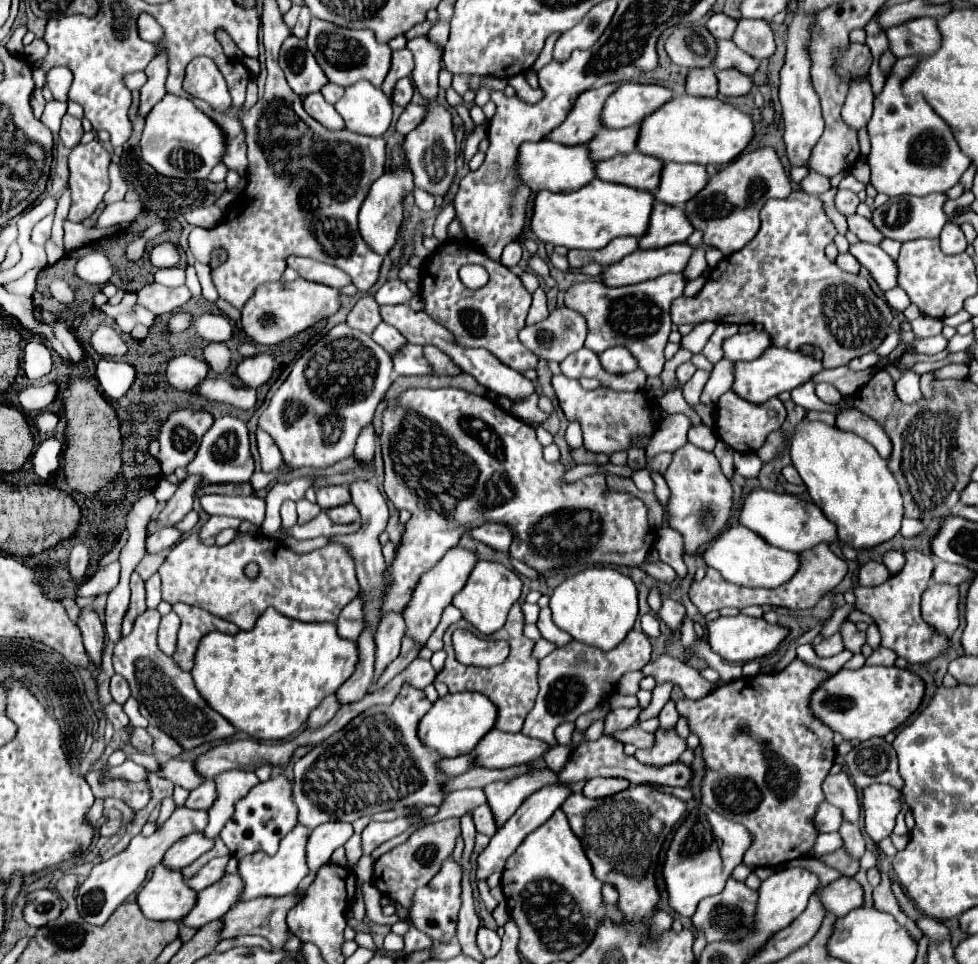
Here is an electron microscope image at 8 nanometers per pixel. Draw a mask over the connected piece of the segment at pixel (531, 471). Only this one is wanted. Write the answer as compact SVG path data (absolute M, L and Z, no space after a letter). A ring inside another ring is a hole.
M441 387L441 389L407 389L403 393L399 393L393 401L389 401L387 409L383 411L383 425L381 425L381 449L383 449L383 463L385 463L385 493L391 499L391 503L395 505L395 509L407 509L411 513L411 519L405 523L401 541L395 549L395 557L393 563L387 565L385 569L385 583L387 583L387 591L381 603L381 617L385 617L387 613L395 611L403 611L407 601L411 599L411 589L415 589L415 581L419 581L419 573L423 573L423 569L431 569L431 565L435 565L435 561L439 561L439 557L443 557L451 547L455 547L461 539L461 535L465 531L471 531L479 525L485 525L489 521L495 523L503 523L513 531L513 543L511 543L511 557L519 559L523 563L527 563L529 567L533 567L539 573L551 571L553 567L561 567L561 565L587 565L587 563L617 563L617 565L629 565L635 567L637 563L641 563L647 553L653 549L655 545L655 529L649 525L647 521L647 507L641 499L635 499L631 493L627 491L609 491L607 481L603 475L591 475L585 477L581 481L575 481L573 485L563 485L561 483L561 475L563 475L563 465L557 463L545 463L543 461L543 447L541 443L535 439L535 429L527 423L523 423L521 419L509 415L507 411L495 407L493 401L489 401L487 397L481 395L473 395L469 391L463 389L453 389L453 387Z

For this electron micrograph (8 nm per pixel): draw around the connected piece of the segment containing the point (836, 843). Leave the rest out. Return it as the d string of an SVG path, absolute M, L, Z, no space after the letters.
M821 833L817 837L815 845L813 845L813 857L819 859L819 857L823 857L827 853L833 853L833 851L837 851L841 847L843 847L843 841L841 841L839 833Z

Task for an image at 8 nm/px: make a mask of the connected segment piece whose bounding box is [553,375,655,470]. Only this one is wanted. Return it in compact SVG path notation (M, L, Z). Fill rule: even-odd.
M555 375L553 377L553 387L559 399L559 405L569 421L579 419L581 429L583 429L583 441L589 451L595 453L607 453L607 449L619 451L625 449L628 454L628 466L633 470L643 468L645 465L645 453L641 449L633 449L629 445L633 435L653 435L655 427L649 421L649 413L653 405L649 407L649 399L643 391L639 393L621 393L621 391L611 391L611 389L593 389L587 391L579 385L577 379L569 379L565 375Z

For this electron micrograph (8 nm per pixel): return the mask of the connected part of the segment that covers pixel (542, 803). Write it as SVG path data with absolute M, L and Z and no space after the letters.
M549 785L549 787L539 789L539 791L533 793L531 797L527 797L527 799L521 803L521 807L515 811L515 815L513 815L503 827L499 827L497 833L491 837L489 845L485 847L485 851L477 857L477 869L473 869L471 875L473 875L477 881L483 881L483 879L487 879L491 873L495 873L495 871L501 873L501 871L503 871L503 865L505 865L505 861L507 861L507 857L511 857L511 851L515 851L515 849L521 845L521 841L523 841L531 831L535 831L537 827L541 827L541 825L561 807L561 803L565 801L565 797L567 797L569 793L571 793L571 789L565 787L565 785Z

